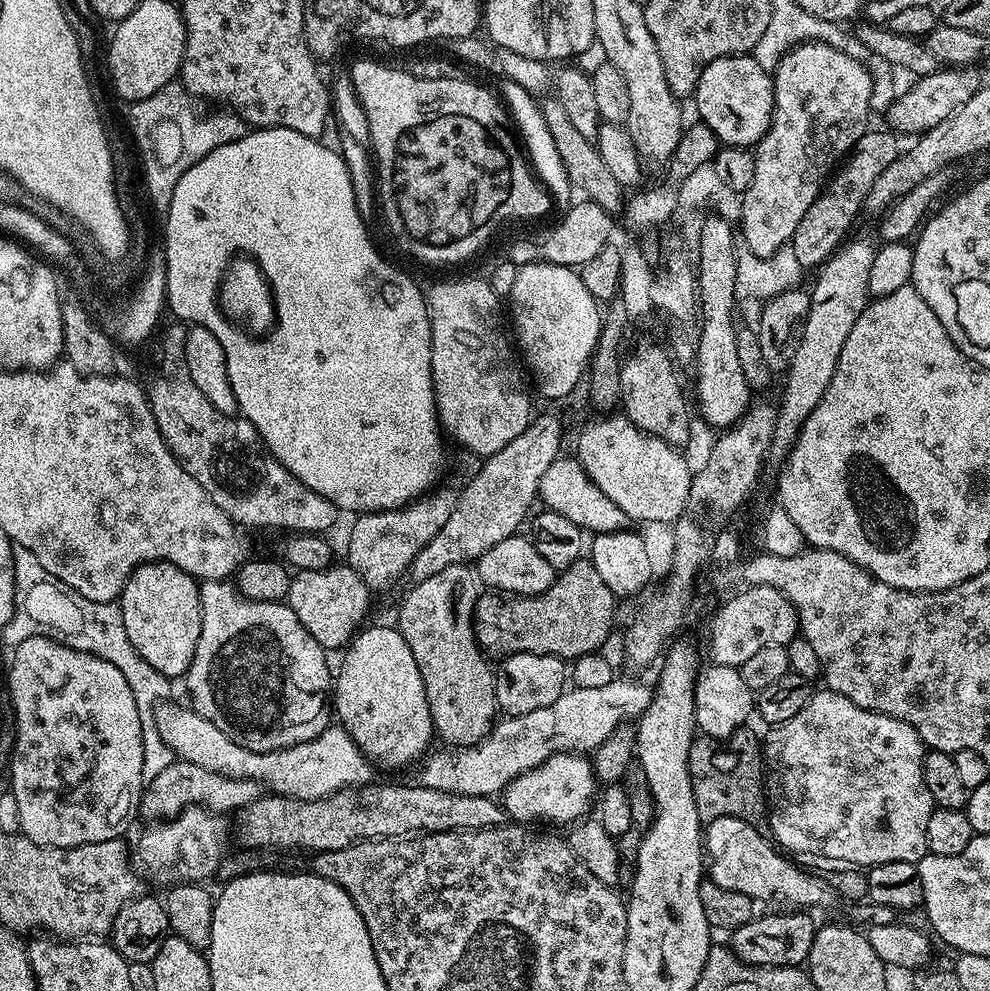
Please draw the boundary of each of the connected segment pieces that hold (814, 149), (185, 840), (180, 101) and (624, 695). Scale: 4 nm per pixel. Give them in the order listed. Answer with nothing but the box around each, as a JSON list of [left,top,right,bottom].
[[738,40,874,258],[130,808,230,885],[128,82,246,214],[418,678,653,797]]

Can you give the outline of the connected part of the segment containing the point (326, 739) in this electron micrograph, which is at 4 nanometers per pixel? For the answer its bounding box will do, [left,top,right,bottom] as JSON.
[156,703,373,800]

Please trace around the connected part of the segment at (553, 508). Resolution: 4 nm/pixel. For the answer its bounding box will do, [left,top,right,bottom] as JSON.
[538,459,630,534]

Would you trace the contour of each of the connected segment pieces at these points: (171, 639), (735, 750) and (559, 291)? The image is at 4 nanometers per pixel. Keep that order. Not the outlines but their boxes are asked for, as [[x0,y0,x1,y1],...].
[[118,560,202,678],[688,726,766,826],[510,258,602,401]]

